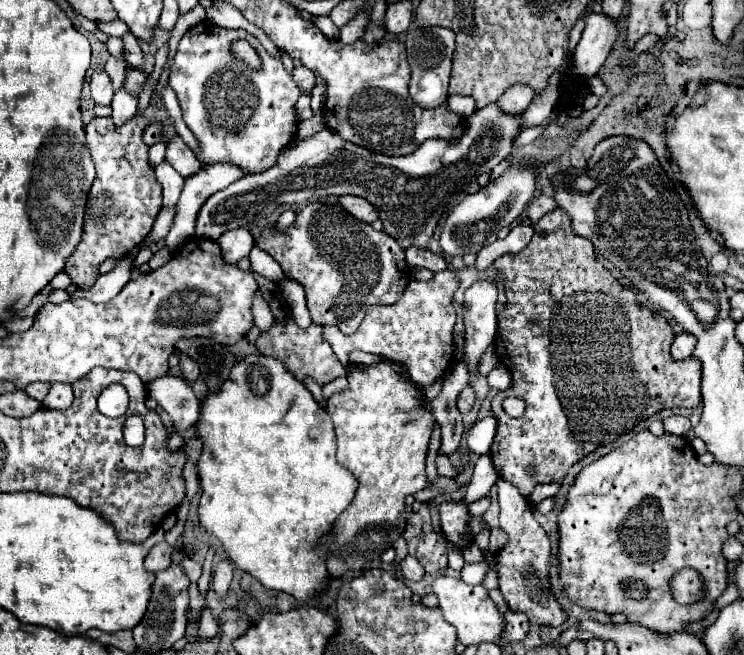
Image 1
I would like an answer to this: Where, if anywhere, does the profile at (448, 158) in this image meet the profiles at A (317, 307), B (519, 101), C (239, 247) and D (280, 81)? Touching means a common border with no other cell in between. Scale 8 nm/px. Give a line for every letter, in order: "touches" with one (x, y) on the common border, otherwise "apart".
A: touches (394, 239)
B: touches (504, 113)
C: touches (231, 229)
D: touches (275, 160)

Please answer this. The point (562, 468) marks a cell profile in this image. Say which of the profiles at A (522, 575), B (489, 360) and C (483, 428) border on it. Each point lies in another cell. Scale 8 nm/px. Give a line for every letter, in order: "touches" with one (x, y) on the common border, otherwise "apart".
A: touches (513, 485)
B: touches (495, 354)
C: touches (495, 432)

